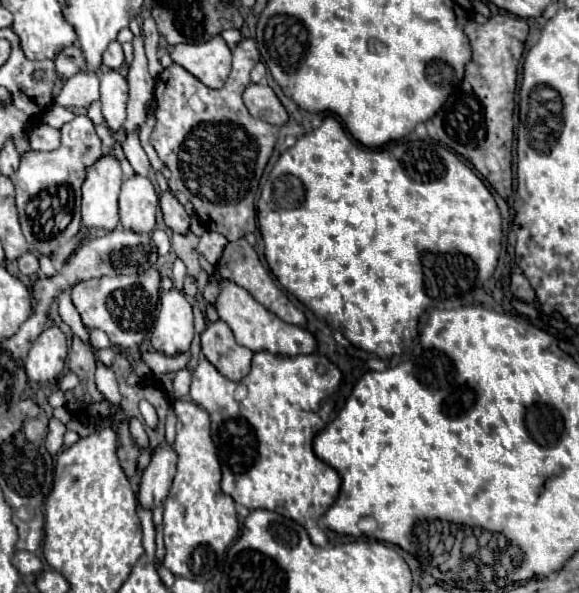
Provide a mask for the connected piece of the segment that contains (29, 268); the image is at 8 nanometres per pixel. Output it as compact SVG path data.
M25 252L17 262L19 262L19 270L21 270L23 274L27 274L27 276L39 272L39 260L37 260L37 256L31 254L31 252Z

